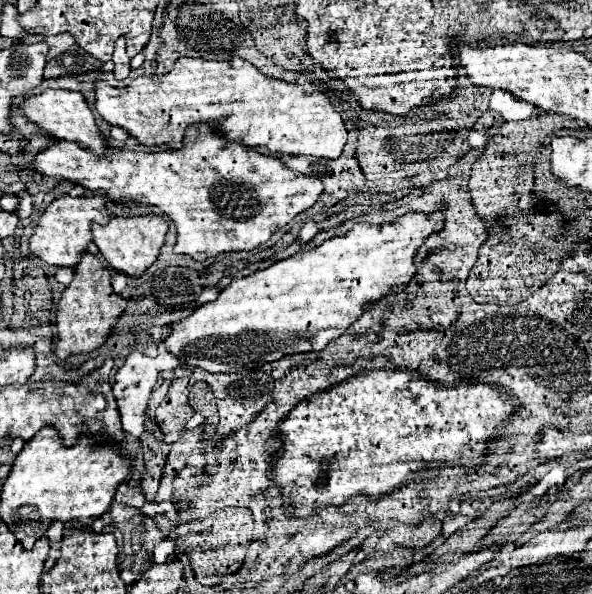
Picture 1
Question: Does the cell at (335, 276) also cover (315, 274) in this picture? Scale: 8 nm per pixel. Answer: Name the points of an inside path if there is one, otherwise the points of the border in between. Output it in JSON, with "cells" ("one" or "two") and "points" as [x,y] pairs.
{"cells":"one","points":[[325,275]]}

